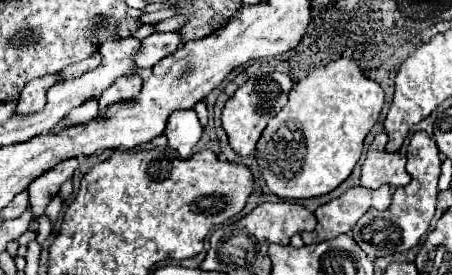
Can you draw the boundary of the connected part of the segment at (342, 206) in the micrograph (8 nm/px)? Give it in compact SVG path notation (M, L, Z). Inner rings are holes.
M363 186L349 188L339 198L319 206L315 210L317 226L313 232L301 232L301 238L305 244L331 240L339 234L345 234L353 230L357 220L367 212L367 208L387 210L391 204L391 186L383 186L377 190L367 190Z

